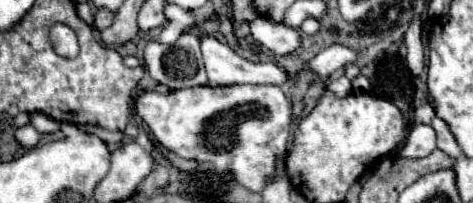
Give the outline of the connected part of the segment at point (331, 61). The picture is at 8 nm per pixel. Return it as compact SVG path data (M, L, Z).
M332 44L332 46L324 48L322 52L318 52L308 62L308 68L320 78L330 78L336 70L344 68L346 64L354 62L356 58L358 58L356 50L350 50L350 48L342 46L342 44Z

